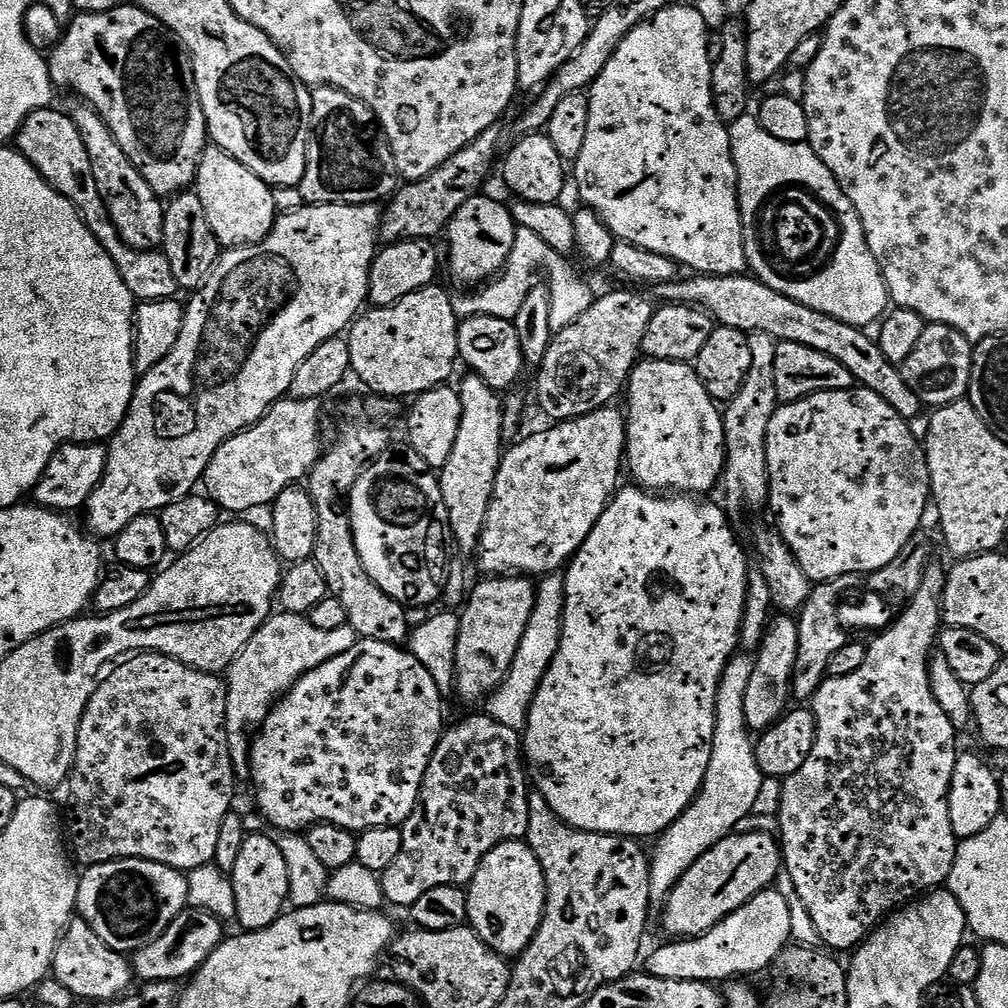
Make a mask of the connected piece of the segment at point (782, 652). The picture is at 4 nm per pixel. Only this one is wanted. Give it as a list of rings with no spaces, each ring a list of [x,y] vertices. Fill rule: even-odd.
[[[777,615],[769,623],[764,633],[764,641],[755,653],[753,674],[746,686],[744,713],[749,729],[771,728],[789,707],[788,700],[790,701],[792,696],[792,672],[795,670],[795,655],[798,654],[798,638],[799,626],[791,615]]]

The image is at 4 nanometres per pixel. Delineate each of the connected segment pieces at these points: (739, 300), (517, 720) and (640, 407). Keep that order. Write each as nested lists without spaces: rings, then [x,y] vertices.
[[[703,274],[691,277],[692,280],[675,280],[657,285],[654,292],[663,303],[674,306],[691,306],[706,311],[725,328],[738,329],[745,334],[761,332],[778,342],[792,341],[806,346],[810,350],[818,350],[846,366],[850,370],[853,381],[861,388],[869,388],[874,394],[882,397],[897,414],[909,422],[922,411],[919,398],[906,386],[899,367],[884,357],[879,343],[867,335],[867,331],[843,324],[841,320],[830,318],[810,306],[802,306],[793,299],[786,298],[780,292],[770,290],[755,277],[738,276],[706,276]]]
[[[549,574],[539,581],[536,590],[536,605],[530,614],[530,622],[526,626],[526,634],[522,634],[522,642],[518,646],[518,654],[514,654],[514,662],[510,666],[508,676],[487,701],[487,711],[495,720],[506,726],[520,730],[527,725],[528,711],[532,705],[534,694],[556,656],[560,645],[560,635],[564,633],[564,577],[560,574]]]
[[[644,360],[637,363],[628,377],[626,385],[626,423],[628,425],[628,446],[626,468],[632,471],[637,485],[648,490],[669,488],[672,494],[700,494],[708,492],[726,472],[724,451],[724,417],[717,401],[712,399],[696,369],[691,363],[674,364],[668,361]]]

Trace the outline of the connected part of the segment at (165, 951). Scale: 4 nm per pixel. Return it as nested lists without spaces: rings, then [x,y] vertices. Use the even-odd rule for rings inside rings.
[[[191,906],[185,908],[178,914],[178,918],[174,918],[174,922],[170,922],[170,926],[166,926],[166,930],[162,930],[162,934],[158,934],[158,938],[154,938],[154,942],[146,942],[146,946],[131,953],[130,963],[135,979],[145,984],[167,980],[187,981],[226,939],[224,928],[226,928],[225,921],[219,920],[214,914],[201,908]]]

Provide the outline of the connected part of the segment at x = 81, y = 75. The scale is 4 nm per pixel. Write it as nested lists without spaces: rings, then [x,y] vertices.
[[[121,6],[110,10],[106,14],[73,15],[70,23],[67,25],[66,31],[63,33],[62,39],[51,49],[48,69],[52,75],[52,83],[57,89],[73,88],[80,95],[77,97],[83,98],[96,109],[96,113],[104,119],[106,126],[110,126],[114,138],[118,142],[118,146],[122,146],[122,150],[126,150],[126,158],[130,158],[130,162],[134,162],[134,166],[140,171],[142,178],[146,178],[146,182],[150,182],[150,186],[156,191],[157,196],[171,198],[176,193],[185,191],[195,181],[196,166],[200,162],[200,157],[204,155],[205,148],[209,147],[210,144],[208,123],[206,122],[204,111],[200,105],[200,99],[196,93],[196,77],[192,74],[190,57],[184,51],[184,45],[173,36],[165,24],[158,22],[158,18],[154,18],[150,13],[142,11],[141,8],[131,6]]]

